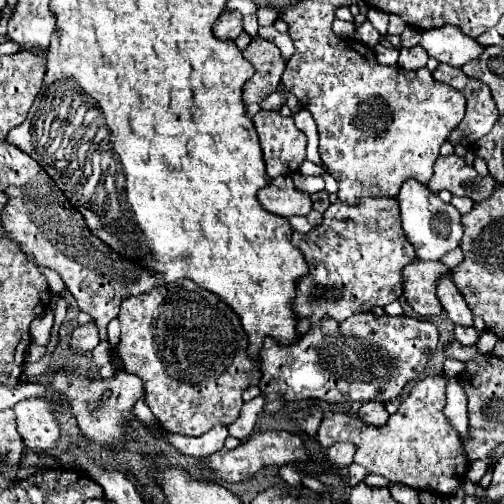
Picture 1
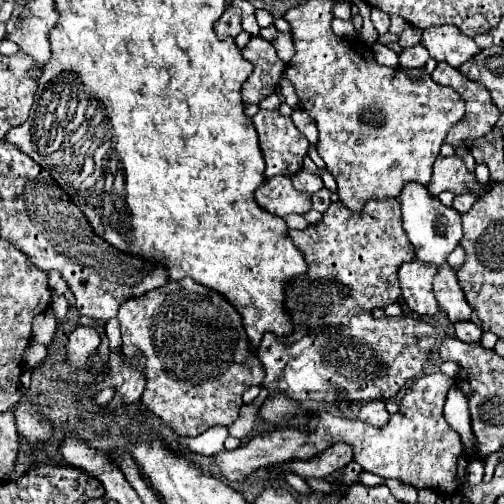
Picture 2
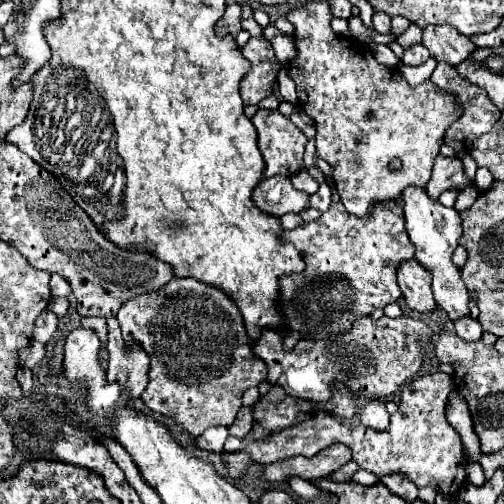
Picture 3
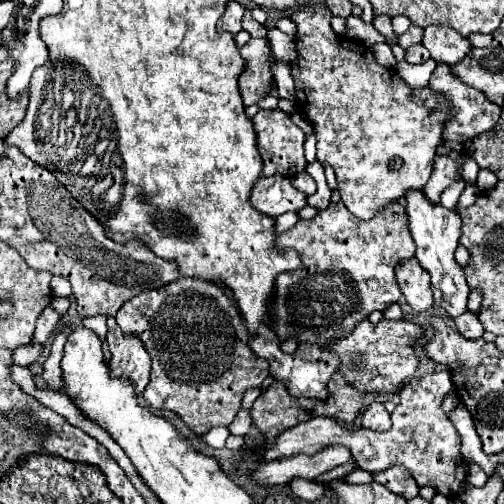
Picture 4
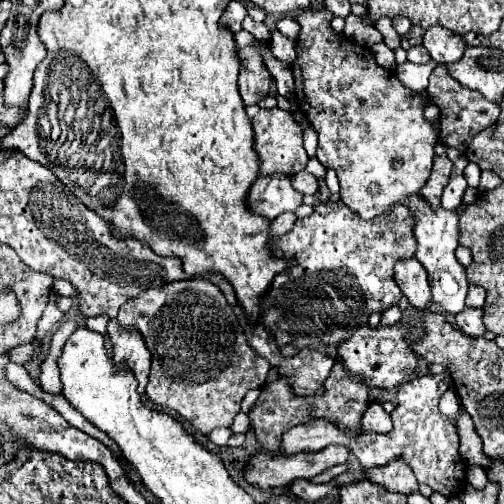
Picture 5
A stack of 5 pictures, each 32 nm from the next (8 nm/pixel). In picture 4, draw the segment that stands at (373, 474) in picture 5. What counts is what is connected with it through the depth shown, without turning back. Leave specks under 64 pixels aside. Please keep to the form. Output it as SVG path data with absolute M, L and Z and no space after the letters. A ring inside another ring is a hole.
M392 466L392 468L386 468L384 472L372 474L372 476L376 482L384 484L390 492L402 494L408 500L418 494L418 484L416 484L416 480L412 480L412 474L406 468Z

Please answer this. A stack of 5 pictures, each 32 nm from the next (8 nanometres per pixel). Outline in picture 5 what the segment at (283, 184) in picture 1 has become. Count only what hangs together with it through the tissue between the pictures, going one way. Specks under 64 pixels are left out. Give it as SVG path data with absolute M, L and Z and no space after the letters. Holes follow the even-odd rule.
M272 174L254 180L246 204L250 212L272 220L284 212L294 212L302 204L302 196L292 188L288 176Z

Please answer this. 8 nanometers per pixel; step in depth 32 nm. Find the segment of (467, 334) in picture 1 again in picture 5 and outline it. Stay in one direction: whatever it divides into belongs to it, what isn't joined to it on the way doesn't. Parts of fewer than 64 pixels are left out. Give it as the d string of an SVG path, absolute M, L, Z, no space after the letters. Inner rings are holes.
M466 306L464 312L456 314L456 324L468 336L482 336L486 332L486 328L484 328L484 308Z

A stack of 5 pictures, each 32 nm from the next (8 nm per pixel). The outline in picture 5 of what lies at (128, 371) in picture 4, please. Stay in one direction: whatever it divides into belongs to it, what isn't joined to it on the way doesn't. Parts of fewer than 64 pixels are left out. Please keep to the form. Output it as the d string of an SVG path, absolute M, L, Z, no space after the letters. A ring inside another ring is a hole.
M110 318L107 326L107 334L112 342L112 354L114 354L114 362L126 360L130 370L134 372L136 380L138 380L138 392L144 392L146 384L148 384L148 374L150 374L150 352L148 346L144 344L144 338L140 338L140 332L136 332L136 328L122 328L122 324L118 324L116 318Z

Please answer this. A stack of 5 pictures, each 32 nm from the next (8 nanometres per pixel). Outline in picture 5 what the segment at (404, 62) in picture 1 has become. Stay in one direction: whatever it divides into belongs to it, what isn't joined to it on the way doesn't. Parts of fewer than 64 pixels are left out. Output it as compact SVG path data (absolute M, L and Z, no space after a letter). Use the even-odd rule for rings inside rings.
M414 46L408 50L408 60L414 64L428 64L430 56L428 56L428 50L424 46Z

